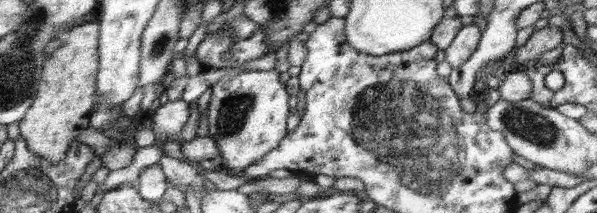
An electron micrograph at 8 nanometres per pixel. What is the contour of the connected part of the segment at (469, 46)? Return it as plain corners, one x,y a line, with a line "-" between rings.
479,20
470,25
463,25
454,42
445,50
445,61
457,69
464,64
478,48
481,39

